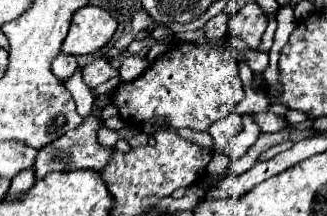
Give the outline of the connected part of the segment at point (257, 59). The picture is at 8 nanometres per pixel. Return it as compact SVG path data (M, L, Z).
M248 50L244 58L246 58L248 66L250 66L256 74L264 74L264 72L266 72L266 68L268 68L268 54L260 54L260 52L256 52L256 50Z

